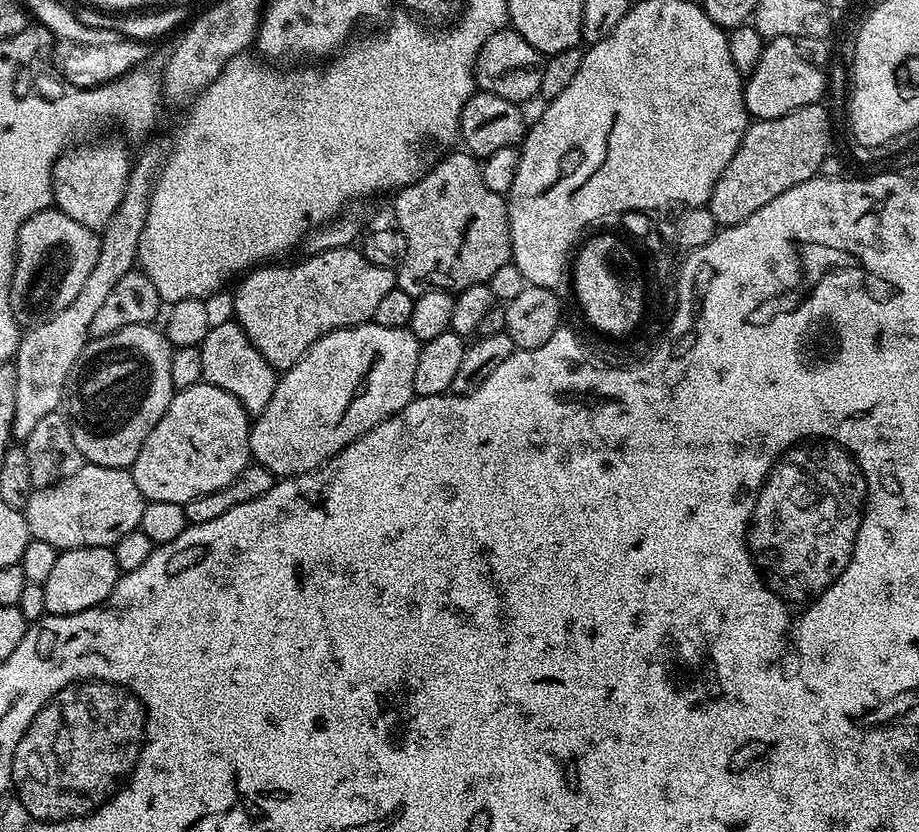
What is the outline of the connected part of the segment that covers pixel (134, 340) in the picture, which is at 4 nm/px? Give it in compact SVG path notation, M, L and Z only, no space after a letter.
M151 324L126 326L126 330L106 334L106 338L89 339L82 354L78 354L78 362L74 362L66 389L66 415L74 434L74 446L82 450L87 463L131 469L134 458L138 458L138 450L142 450L142 442L146 442L150 430L158 426L162 414L166 414L166 406L172 401L172 349L163 331Z

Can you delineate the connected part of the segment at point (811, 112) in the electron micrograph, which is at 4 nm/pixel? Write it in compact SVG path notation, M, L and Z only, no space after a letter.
M802 106L790 114L782 114L782 118L753 119L744 132L738 150L734 150L734 158L730 158L730 166L722 170L708 199L706 206L714 214L717 225L729 228L746 222L746 218L750 218L754 210L762 210L766 202L774 202L774 198L778 198L778 194L786 194L790 186L798 186L817 175L826 158L824 147L827 144L827 128L831 125L829 112L822 112L820 108L810 106Z

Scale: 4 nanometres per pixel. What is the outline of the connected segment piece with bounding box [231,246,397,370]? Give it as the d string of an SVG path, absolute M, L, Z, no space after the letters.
M355 247L328 249L307 257L301 264L293 268L272 268L276 266L257 266L239 281L236 293L232 296L232 312L236 323L242 326L246 338L277 370L287 370L305 356L318 342L321 336L339 328L352 328L356 324L369 323L374 309L385 294L397 287L396 274L393 269L374 266L374 262L366 262L366 258Z

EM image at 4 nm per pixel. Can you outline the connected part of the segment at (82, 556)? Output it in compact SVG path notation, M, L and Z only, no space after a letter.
M65 548L50 578L43 584L46 594L46 613L50 616L69 616L82 610L99 608L111 597L114 586L122 573L118 562L114 562L111 548Z

